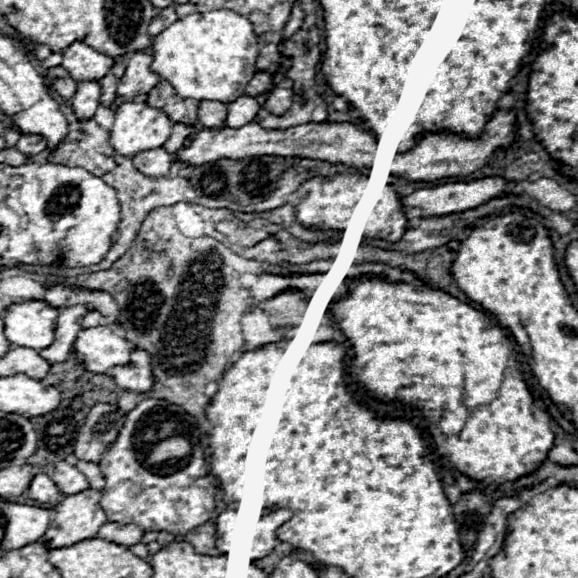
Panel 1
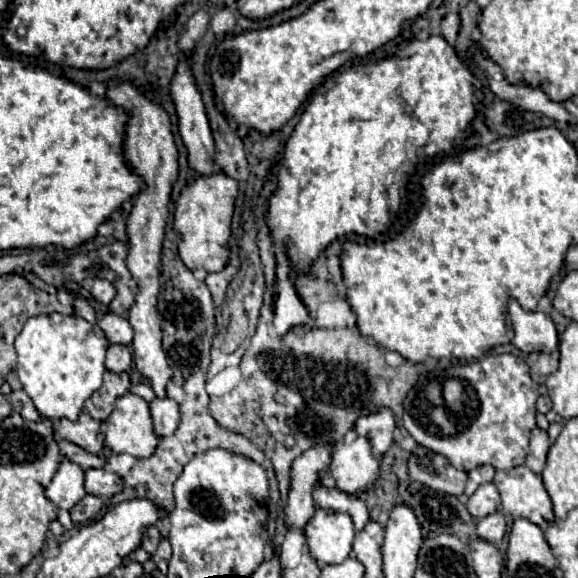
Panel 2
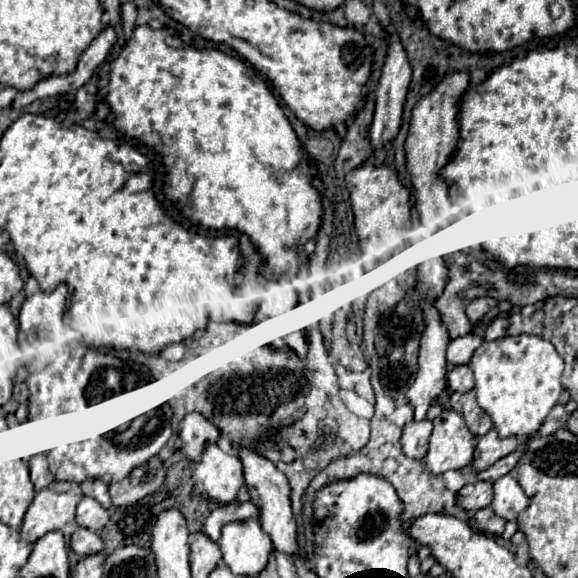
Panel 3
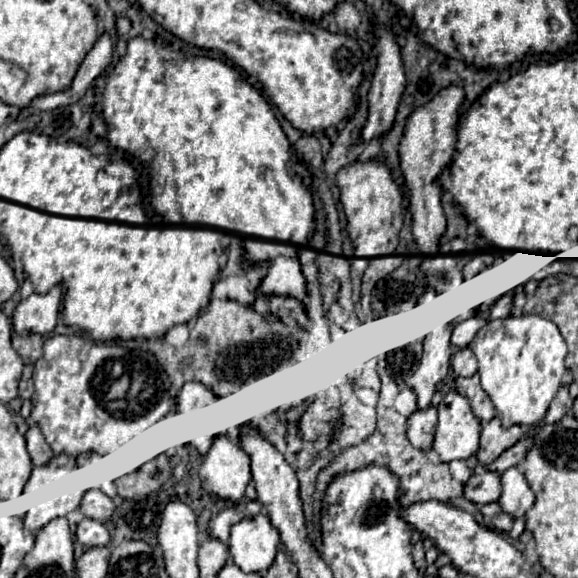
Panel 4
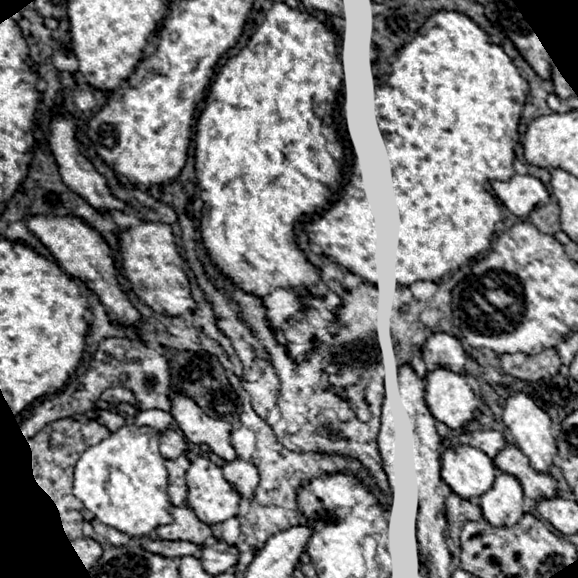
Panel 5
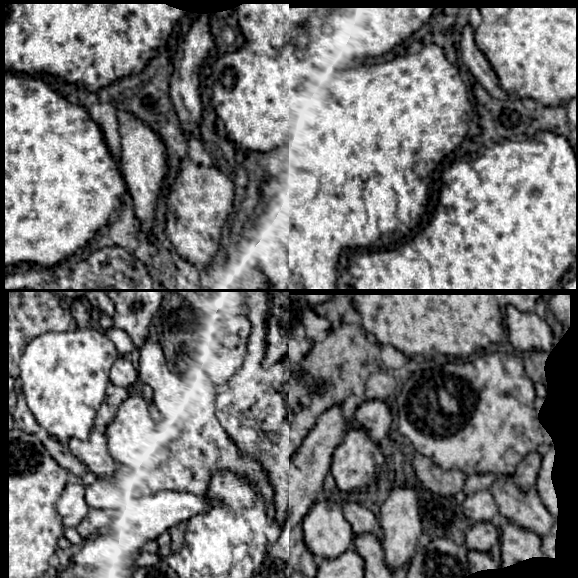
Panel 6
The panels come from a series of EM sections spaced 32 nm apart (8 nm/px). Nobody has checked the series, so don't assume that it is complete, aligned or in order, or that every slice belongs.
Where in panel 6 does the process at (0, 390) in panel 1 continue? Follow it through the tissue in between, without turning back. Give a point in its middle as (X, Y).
(401, 520)

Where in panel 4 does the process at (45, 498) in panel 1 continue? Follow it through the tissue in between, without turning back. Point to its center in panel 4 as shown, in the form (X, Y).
(93, 533)

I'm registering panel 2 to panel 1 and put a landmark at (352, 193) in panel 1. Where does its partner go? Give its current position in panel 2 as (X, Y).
(196, 219)

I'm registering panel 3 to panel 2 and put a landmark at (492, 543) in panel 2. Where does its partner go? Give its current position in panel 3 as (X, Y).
(83, 555)

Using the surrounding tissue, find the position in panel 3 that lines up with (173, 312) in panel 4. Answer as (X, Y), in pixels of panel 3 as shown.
(168, 328)

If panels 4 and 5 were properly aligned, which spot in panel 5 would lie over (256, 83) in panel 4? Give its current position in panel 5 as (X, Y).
(199, 108)

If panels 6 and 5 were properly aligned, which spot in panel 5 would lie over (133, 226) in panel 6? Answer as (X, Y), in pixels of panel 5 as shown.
(109, 313)

